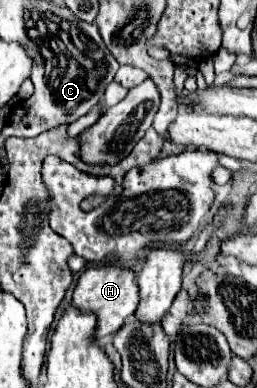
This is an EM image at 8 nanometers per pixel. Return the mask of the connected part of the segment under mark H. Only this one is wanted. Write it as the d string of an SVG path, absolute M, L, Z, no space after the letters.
M90 266L80 274L80 280L74 288L72 306L80 312L92 312L98 318L94 338L102 338L108 334L114 334L122 328L124 320L136 312L138 306L138 284L136 274L128 268L118 266Z

